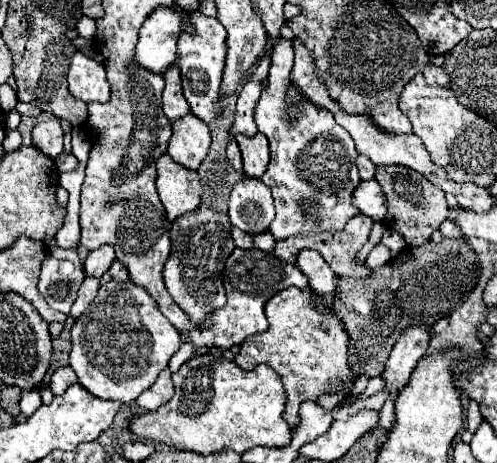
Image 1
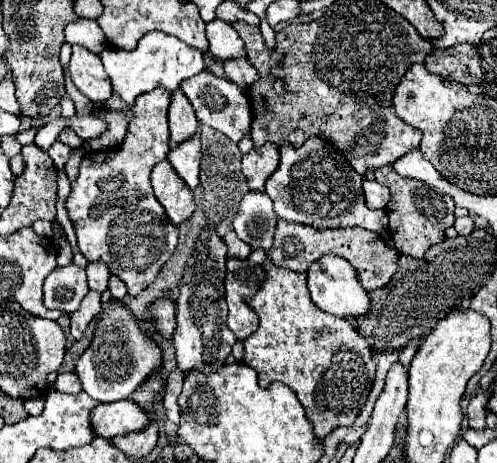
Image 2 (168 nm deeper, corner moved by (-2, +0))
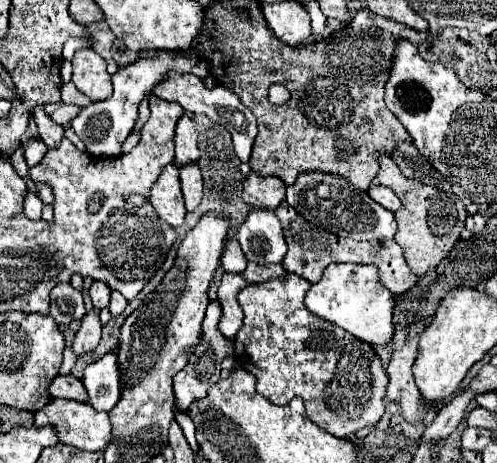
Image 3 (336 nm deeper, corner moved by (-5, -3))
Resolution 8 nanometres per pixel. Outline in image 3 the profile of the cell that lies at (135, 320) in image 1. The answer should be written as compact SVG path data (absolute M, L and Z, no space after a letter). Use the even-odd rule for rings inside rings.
M118 347L108 351L102 359L84 369L82 379L88 391L88 403L96 411L110 411L122 397L120 383L120 365L118 365Z

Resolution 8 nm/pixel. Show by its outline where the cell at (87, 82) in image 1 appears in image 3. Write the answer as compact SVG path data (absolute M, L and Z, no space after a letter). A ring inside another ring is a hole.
M92 49L76 51L74 59L74 85L80 93L92 101L100 101L112 95L112 77L106 71L106 61Z

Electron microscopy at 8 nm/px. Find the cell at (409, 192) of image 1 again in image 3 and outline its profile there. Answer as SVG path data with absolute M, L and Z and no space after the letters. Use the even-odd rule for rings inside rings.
M390 157L380 159L380 175L376 175L376 179L380 185L390 187L402 201L402 207L394 213L398 221L394 241L402 247L410 271L416 275L424 275L430 267L444 259L454 247L454 243L460 239L460 231L464 229L466 219L466 207L458 197L438 187L424 185L422 181L404 177L400 167Z

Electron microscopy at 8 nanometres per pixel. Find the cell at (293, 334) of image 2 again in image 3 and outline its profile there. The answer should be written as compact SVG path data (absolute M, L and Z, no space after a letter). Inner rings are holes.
M286 273L280 279L270 279L266 283L248 285L238 293L238 303L244 311L244 325L236 333L236 361L242 369L256 377L256 391L264 395L274 405L286 405L292 397L302 397L306 405L306 415L324 431L334 437L354 435L362 427L376 425L384 415L384 395L388 389L388 375L382 367L376 351L346 333L342 327L312 315L304 305L304 295L310 283L294 273Z

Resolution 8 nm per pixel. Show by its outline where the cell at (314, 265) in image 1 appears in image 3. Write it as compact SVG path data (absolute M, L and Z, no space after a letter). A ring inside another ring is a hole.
M334 263L326 267L322 279L308 289L304 303L316 317L336 323L370 345L392 343L392 293L386 291L386 287L380 283L380 275L374 265Z

